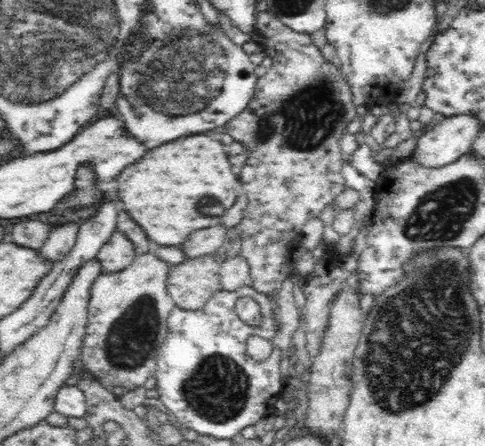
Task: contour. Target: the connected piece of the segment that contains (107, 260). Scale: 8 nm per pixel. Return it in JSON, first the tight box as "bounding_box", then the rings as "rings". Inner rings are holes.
{"bounding_box":[95,231,136,273],"rings":[[[117,231],[107,244],[100,248],[95,258],[100,261],[102,273],[116,273],[128,268],[136,258],[135,254],[132,242]]]}

